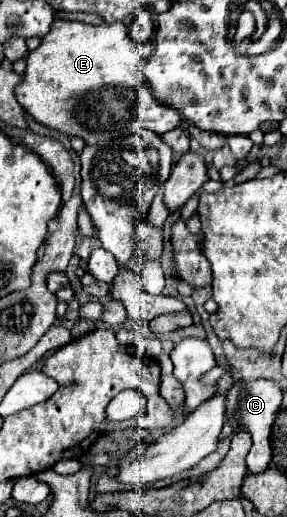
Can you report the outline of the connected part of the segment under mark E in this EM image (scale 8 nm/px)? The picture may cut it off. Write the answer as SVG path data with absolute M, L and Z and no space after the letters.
M54 20L40 46L26 58L26 74L20 88L16 88L16 98L40 124L56 128L68 136L80 136L86 144L98 144L102 134L112 138L134 134L134 130L152 130L156 134L164 134L180 124L180 112L152 96L146 84L144 58L138 52L138 44L132 40L132 36L128 36L128 26L120 22L92 26L84 22Z

